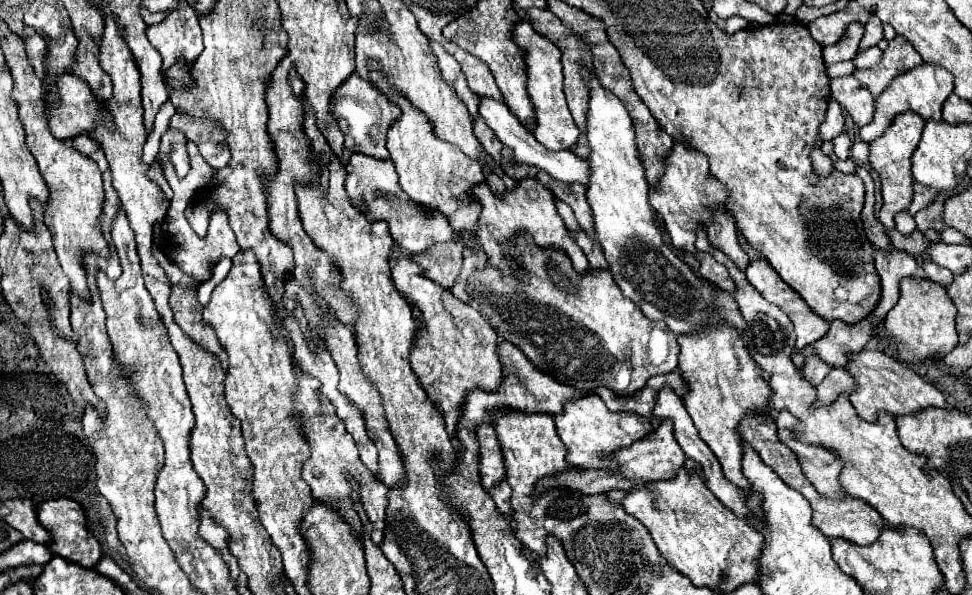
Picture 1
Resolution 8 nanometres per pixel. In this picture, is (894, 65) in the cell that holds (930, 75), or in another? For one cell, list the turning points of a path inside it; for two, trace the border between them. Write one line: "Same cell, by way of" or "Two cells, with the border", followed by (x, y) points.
Two cells, with the border (875, 99), (891, 85), (892, 80), (923, 63)

